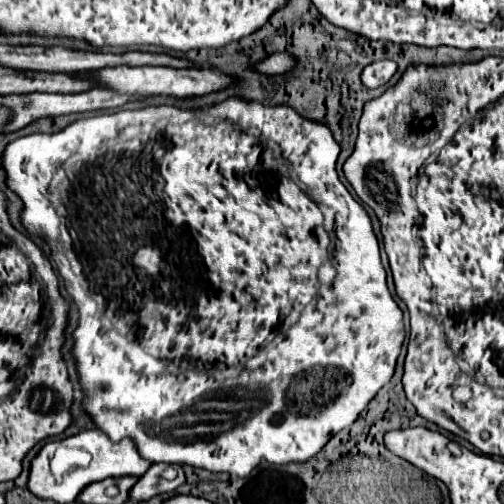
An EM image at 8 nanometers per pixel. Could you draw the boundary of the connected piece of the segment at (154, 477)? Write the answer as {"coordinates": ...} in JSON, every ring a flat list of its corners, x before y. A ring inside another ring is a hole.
{"coordinates":[[154,463,140,479,138,483,134,485,134,489,130,491,130,499,136,499,136,501,146,501,154,495,160,495,160,493,170,493,174,491,176,487,180,487,186,479,184,479,184,469,180,465,174,465,176,471,178,471,178,477,174,481,166,481,162,479,162,471,166,469,166,463]]}

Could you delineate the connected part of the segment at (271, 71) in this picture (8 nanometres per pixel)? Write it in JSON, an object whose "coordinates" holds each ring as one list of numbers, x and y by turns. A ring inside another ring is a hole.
{"coordinates":[[274,53,262,59,254,71,262,71,262,75,282,75,282,71,290,71,290,67,294,67,294,55]]}

